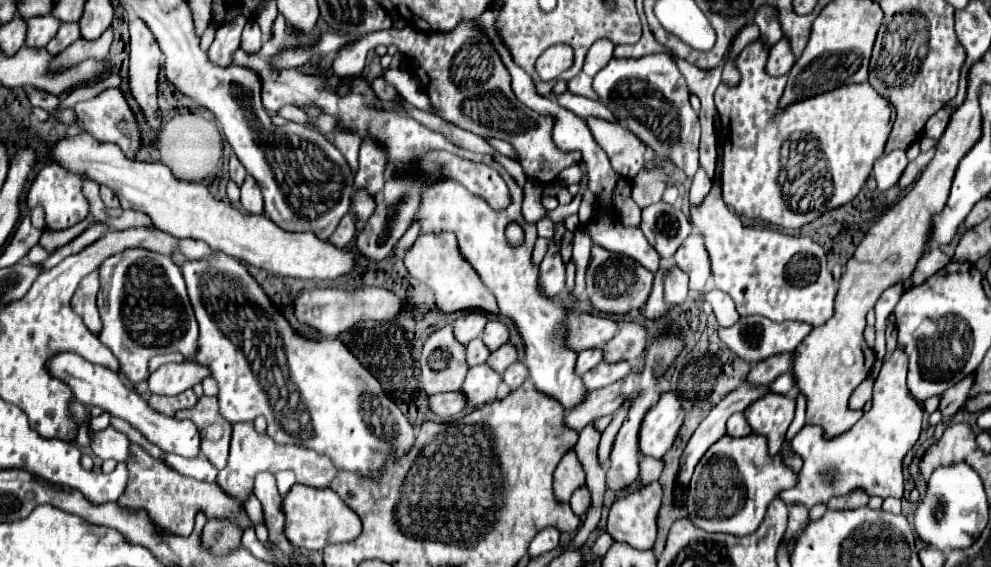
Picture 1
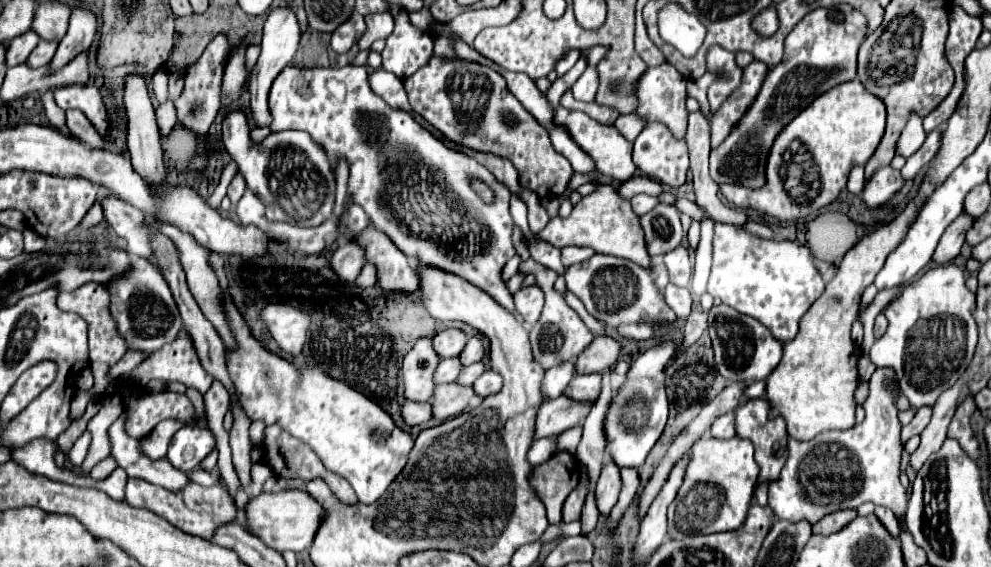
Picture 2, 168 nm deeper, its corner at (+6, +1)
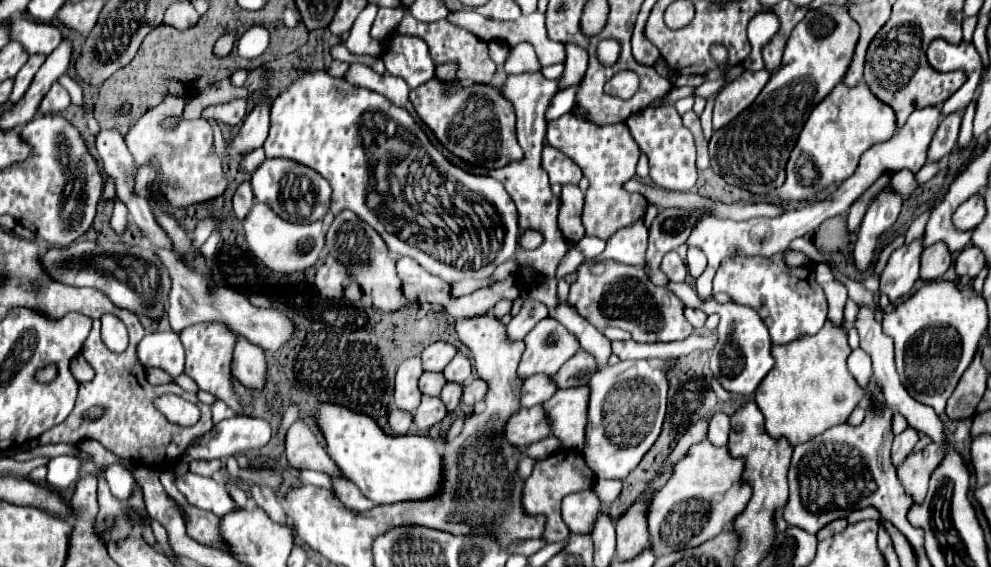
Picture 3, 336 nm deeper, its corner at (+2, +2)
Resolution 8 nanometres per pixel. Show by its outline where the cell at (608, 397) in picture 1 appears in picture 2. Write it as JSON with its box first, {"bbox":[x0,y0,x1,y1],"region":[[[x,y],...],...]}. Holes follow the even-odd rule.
{"bbox":[534,395,590,439],"region":[[[560,395],[558,399],[544,401],[542,407],[538,407],[534,439],[554,437],[570,427],[582,425],[588,411],[590,411],[588,403],[574,403],[568,397],[564,399],[564,395]]]}

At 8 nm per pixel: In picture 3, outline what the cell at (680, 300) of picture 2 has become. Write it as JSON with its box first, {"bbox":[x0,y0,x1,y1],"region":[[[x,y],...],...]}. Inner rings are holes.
{"bbox":[684,308,706,328],"region":[[[684,308],[684,316],[686,316],[686,320],[688,320],[694,328],[702,328],[702,326],[704,326],[706,314],[704,314],[700,308]]]}

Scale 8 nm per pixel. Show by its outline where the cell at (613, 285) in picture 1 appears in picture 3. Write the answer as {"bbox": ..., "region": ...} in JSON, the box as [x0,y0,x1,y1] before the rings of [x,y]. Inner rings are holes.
{"bbox":[568,260,694,342],"region":[[[616,260],[582,262],[576,270],[576,282],[570,286],[568,302],[600,332],[608,326],[618,326],[628,330],[636,342],[684,340],[694,330],[682,314],[684,304],[668,288],[654,286],[640,266],[628,266]]]}

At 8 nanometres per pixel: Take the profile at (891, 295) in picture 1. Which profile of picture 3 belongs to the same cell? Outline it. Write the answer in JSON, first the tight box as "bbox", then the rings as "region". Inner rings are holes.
{"bbox":[880,238,924,302],"region":[[[916,238],[910,244],[900,246],[892,252],[886,268],[880,274],[880,292],[884,292],[890,302],[904,298],[914,288],[920,276],[920,256],[924,250],[924,238]]]}

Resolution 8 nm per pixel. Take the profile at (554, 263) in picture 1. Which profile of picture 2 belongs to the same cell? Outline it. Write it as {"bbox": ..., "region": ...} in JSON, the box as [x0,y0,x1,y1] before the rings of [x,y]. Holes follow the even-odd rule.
{"bbox":[514,287,544,325],"region":[[[526,287],[524,291],[514,293],[514,305],[516,305],[516,313],[522,317],[522,321],[528,325],[534,325],[542,313],[544,293],[540,287]]]}

